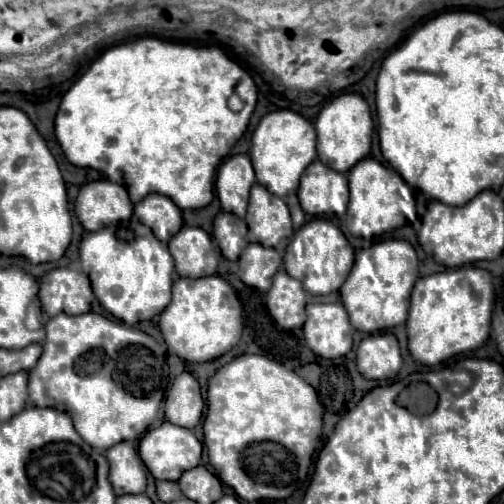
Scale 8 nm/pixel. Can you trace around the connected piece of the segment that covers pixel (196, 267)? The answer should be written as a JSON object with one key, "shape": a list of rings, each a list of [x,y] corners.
{"shape":[[[183,226],[183,230],[169,240],[169,252],[175,260],[177,274],[183,278],[203,278],[217,270],[217,254],[203,228]]]}

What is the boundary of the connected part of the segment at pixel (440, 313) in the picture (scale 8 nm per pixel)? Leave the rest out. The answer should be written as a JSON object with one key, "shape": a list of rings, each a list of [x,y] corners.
{"shape":[[[463,266],[455,270],[421,276],[411,292],[407,320],[409,352],[413,336],[413,360],[425,366],[437,366],[457,354],[477,350],[487,338],[493,312],[493,278],[483,268]]]}

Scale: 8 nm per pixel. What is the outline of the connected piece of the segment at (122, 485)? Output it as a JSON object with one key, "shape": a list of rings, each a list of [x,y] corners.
{"shape":[[[119,442],[105,452],[109,462],[109,482],[117,496],[145,492],[145,466],[131,442]]]}

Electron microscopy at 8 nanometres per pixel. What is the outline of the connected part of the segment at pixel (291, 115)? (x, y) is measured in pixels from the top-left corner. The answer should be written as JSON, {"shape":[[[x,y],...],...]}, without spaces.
{"shape":[[[293,110],[269,112],[261,118],[259,126],[251,138],[251,162],[261,186],[267,186],[271,194],[285,196],[299,186],[303,170],[317,158],[315,150],[315,128],[309,120],[299,116]]]}

